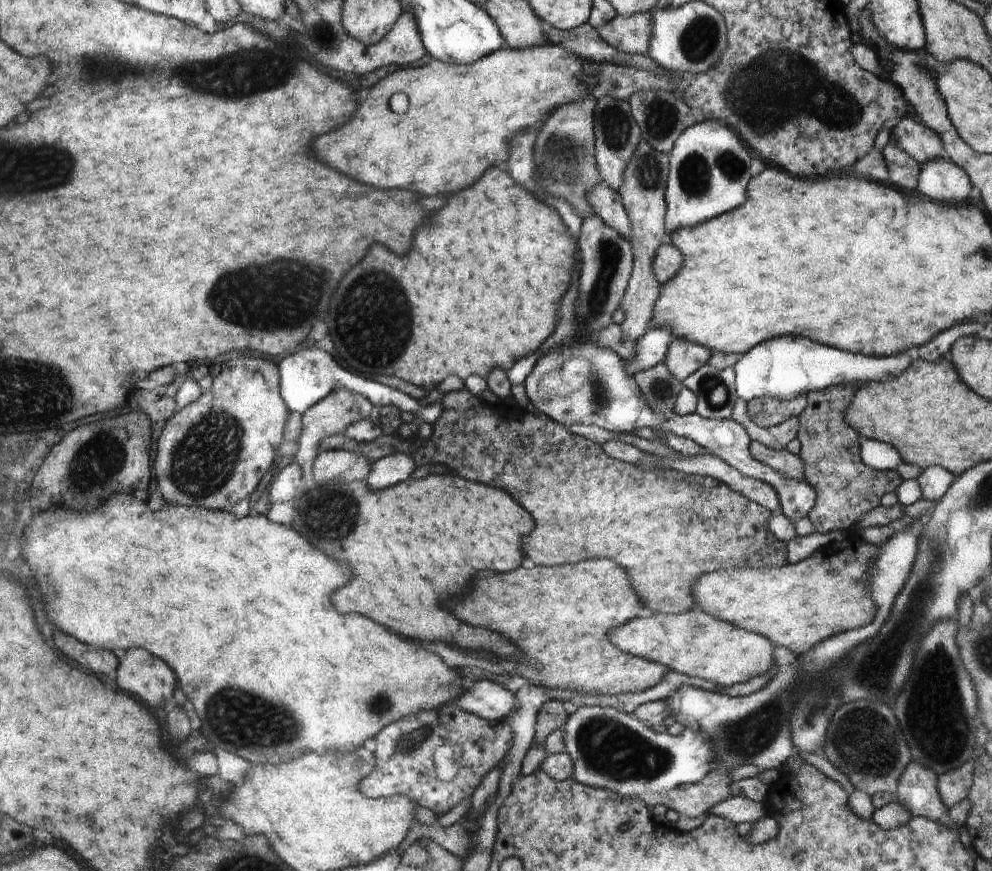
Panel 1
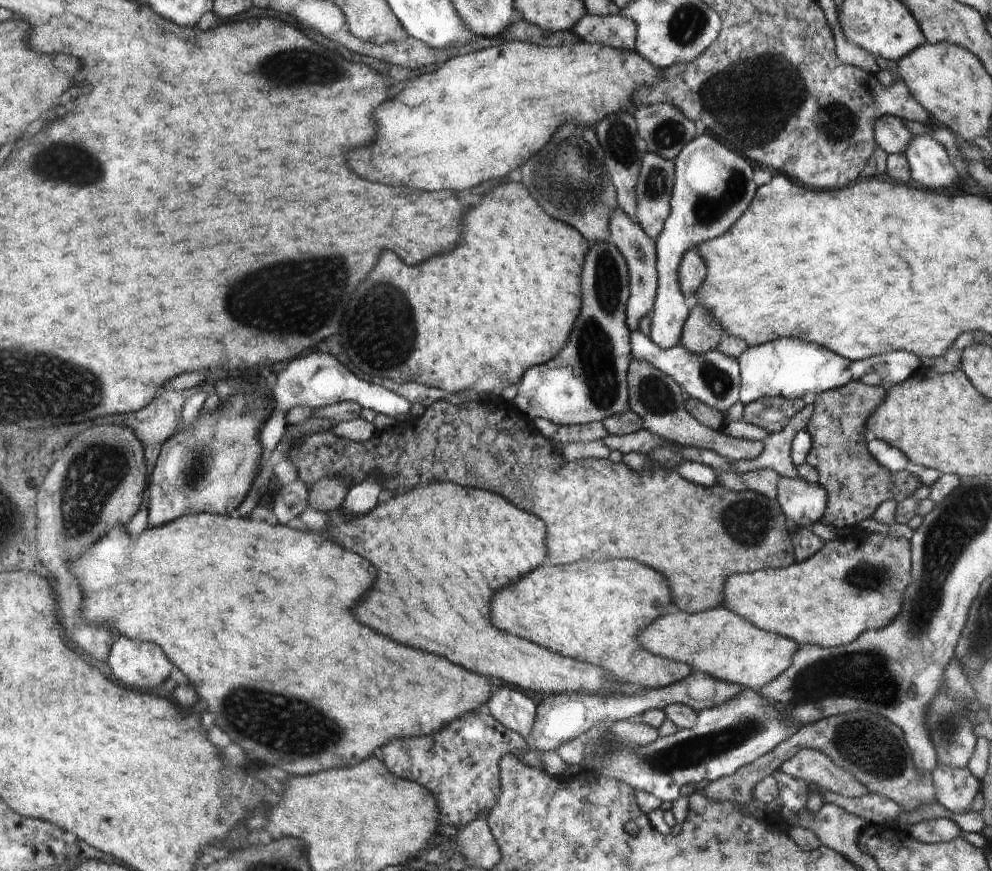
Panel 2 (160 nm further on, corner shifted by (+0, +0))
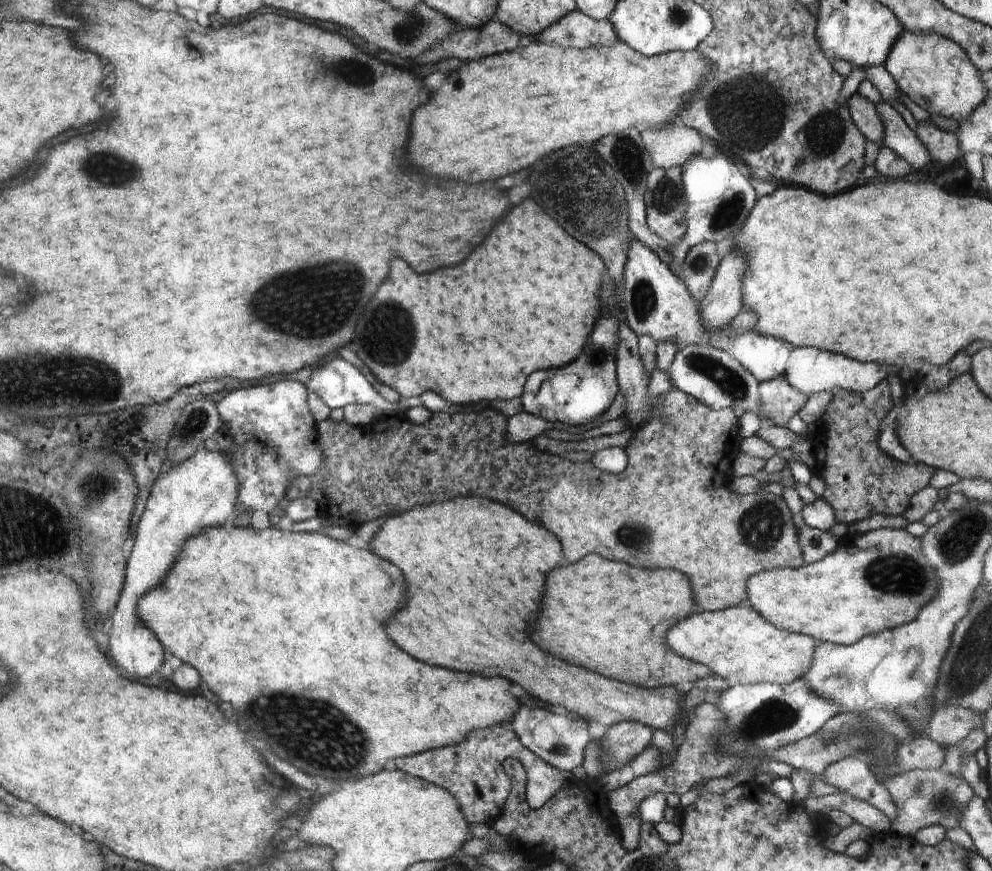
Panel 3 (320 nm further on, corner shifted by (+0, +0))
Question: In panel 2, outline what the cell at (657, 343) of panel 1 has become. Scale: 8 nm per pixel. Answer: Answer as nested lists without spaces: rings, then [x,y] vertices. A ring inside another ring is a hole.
[[[690,132],[674,155],[676,178],[670,199],[672,210],[665,220],[664,230],[657,245],[657,300],[651,312],[650,340],[660,348],[669,349],[680,344],[681,332],[688,322],[691,304],[681,291],[678,269],[686,251],[697,248],[702,242],[724,236],[733,224],[748,210],[756,196],[755,180],[758,164],[730,150],[714,132],[694,137]]]

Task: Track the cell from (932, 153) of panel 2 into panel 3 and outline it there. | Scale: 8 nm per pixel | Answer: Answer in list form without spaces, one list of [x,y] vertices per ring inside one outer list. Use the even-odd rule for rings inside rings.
[[[886,101],[875,104],[880,118],[884,122],[883,145],[894,149],[912,170],[921,170],[932,162],[928,149],[921,143],[920,137],[912,133],[898,111]]]

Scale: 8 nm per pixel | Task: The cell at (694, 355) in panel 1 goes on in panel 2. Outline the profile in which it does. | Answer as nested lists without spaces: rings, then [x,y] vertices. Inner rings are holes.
[[[697,301],[691,304],[691,311],[684,331],[681,332],[680,345],[690,352],[700,354],[718,348],[726,334],[718,319]]]

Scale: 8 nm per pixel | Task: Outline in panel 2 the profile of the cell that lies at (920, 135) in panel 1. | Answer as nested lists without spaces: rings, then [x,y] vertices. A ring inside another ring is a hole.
[[[892,115],[878,119],[874,130],[878,146],[888,154],[903,153],[914,136],[901,122],[901,118]]]

